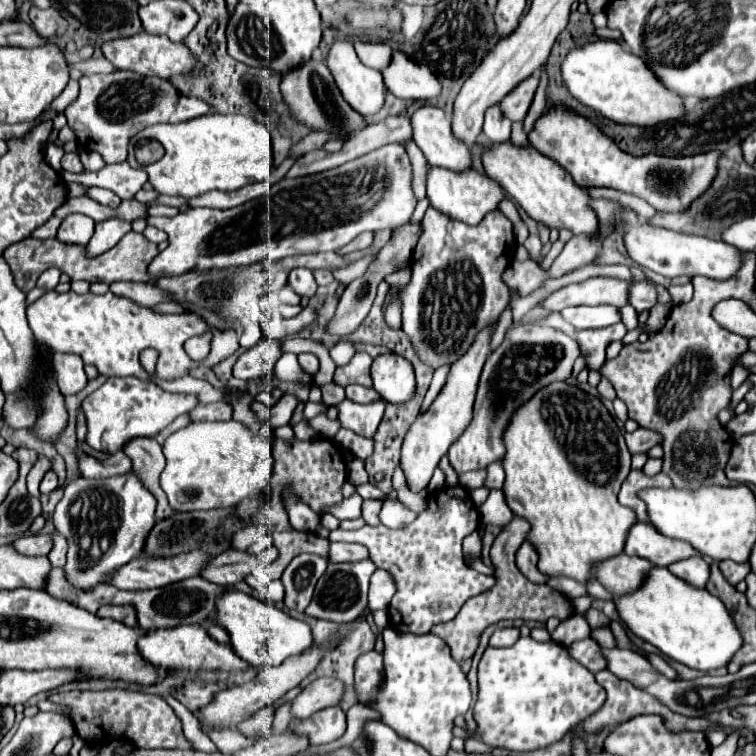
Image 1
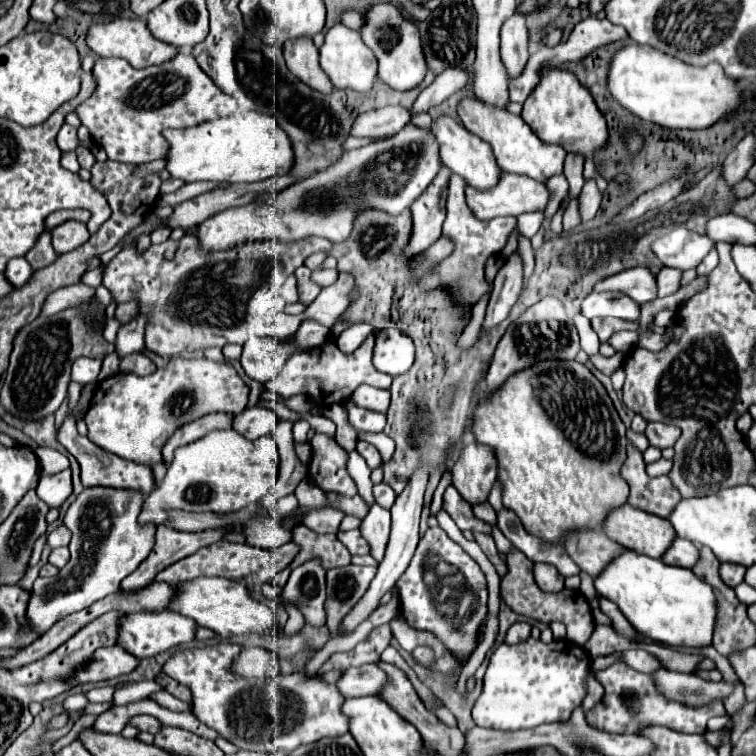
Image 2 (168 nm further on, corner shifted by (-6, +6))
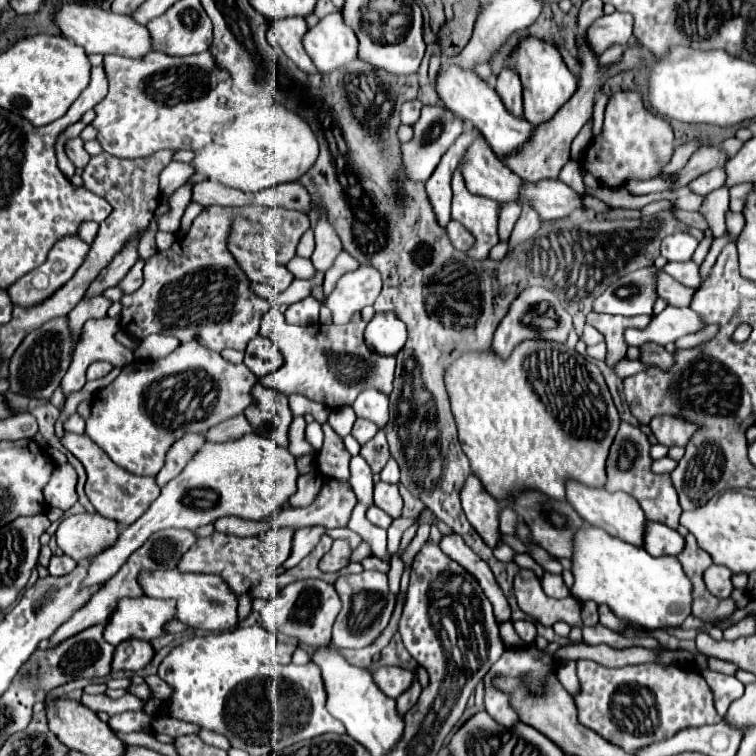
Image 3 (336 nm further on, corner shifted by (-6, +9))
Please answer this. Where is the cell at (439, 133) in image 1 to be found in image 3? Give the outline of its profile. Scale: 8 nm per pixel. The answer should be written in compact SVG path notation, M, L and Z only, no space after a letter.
M476 137L476 141L466 149L460 161L460 171L466 187L474 195L482 195L498 203L512 203L518 197L522 179L498 161L482 137Z

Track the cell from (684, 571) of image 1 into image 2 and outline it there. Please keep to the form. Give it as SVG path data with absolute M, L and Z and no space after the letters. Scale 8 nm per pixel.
M674 538L670 548L666 550L666 554L662 554L662 562L672 564L672 566L690 568L698 562L698 548L684 538Z

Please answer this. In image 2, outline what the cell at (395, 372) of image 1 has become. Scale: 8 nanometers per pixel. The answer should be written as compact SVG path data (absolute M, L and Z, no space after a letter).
M398 328L376 330L372 362L380 372L400 376L410 370L410 364L414 364L414 342Z

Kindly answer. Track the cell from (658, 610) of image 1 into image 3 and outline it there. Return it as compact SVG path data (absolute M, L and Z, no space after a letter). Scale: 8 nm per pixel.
M586 525L574 537L574 557L572 557L572 573L574 585L572 595L580 601L596 601L606 603L618 619L634 623L644 629L666 629L680 627L686 617L692 613L692 583L688 581L680 561L676 557L652 557L644 547L634 547L622 539L610 537L606 531Z

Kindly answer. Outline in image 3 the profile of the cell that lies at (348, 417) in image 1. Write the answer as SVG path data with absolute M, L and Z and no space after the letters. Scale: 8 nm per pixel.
M358 417L356 423L354 423L354 427L352 427L352 435L354 435L354 439L356 439L360 445L364 445L366 441L370 441L376 433L378 433L378 425L374 425L370 419Z

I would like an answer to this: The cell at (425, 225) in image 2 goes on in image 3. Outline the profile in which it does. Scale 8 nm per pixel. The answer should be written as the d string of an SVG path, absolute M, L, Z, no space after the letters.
M470 129L468 133L462 133L456 143L444 153L442 161L438 163L436 171L432 173L430 181L426 181L426 193L428 193L428 199L430 199L430 205L434 209L434 215L436 215L436 221L438 225L446 227L448 221L450 221L450 199L452 199L452 187L450 187L450 181L452 181L452 173L456 171L458 167L458 161L460 157L464 155L466 147L478 137L478 131L476 129Z

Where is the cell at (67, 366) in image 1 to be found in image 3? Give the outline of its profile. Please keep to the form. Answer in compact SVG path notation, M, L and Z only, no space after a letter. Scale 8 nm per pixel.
M94 361L94 363L88 367L88 371L86 371L86 379L88 379L88 381L100 379L100 377L104 377L110 369L112 369L112 363L108 363L108 361Z

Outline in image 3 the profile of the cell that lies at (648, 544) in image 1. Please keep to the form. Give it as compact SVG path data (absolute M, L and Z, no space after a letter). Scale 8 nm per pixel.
M570 481L566 485L566 497L568 497L568 503L580 513L580 517L586 523L600 527L600 529L608 531L610 535L614 535L626 543L632 543L638 547L644 545L644 531L646 531L648 519L642 513L642 507L638 505L638 501L634 501L634 497L630 497L628 493L622 493L622 491L610 493L606 489L590 489L586 485Z

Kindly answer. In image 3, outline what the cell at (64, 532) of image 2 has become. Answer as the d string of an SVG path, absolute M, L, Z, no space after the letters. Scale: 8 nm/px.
M98 513L70 515L62 519L60 527L56 529L56 543L66 555L78 561L114 545L118 539L116 525L116 521L110 521Z

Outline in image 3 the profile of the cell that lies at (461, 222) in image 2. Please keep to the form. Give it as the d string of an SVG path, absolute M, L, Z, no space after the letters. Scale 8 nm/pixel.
M460 169L454 171L452 191L452 219L462 223L474 235L474 245L466 251L466 255L482 261L498 243L498 213L502 205L494 199L472 195L464 185Z

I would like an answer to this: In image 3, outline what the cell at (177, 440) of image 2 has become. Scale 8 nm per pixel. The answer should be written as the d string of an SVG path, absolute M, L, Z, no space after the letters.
M186 433L186 437L178 439L168 455L166 455L166 465L160 469L160 473L156 475L156 483L162 487L164 483L168 483L170 479L174 479L186 465L186 461L206 443L204 433Z

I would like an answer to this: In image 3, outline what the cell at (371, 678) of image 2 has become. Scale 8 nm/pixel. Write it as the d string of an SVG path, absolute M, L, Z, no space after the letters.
M378 665L372 673L374 683L382 689L382 693L390 697L398 697L402 691L406 691L414 679L414 675L402 667L392 665Z

